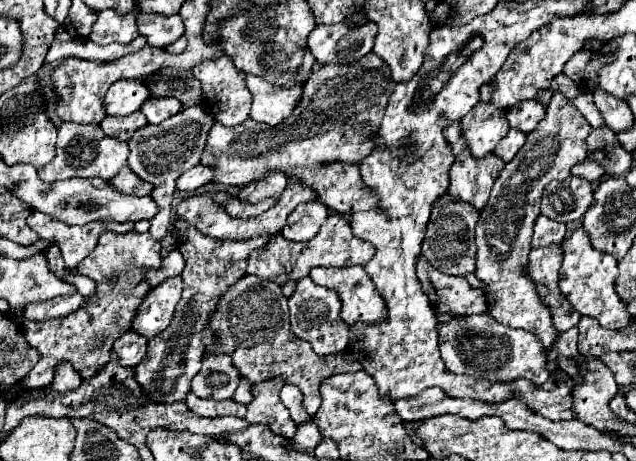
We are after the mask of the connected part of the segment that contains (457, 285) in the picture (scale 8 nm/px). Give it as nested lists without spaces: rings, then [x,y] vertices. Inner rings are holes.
[[[421,255],[417,259],[417,279],[433,309],[447,315],[475,315],[487,311],[483,291],[473,288],[466,277],[455,277],[435,271]]]

